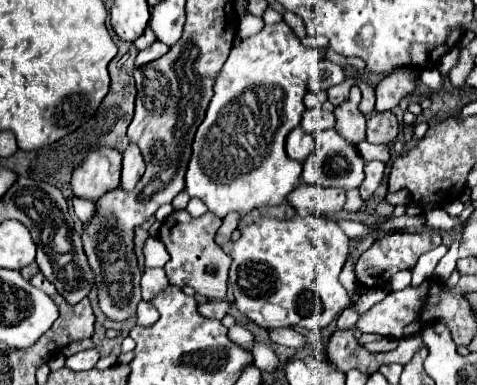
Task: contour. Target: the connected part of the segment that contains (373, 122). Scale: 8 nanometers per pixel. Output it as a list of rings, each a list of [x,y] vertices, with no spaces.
[[[374,112],[368,116],[366,140],[370,144],[392,144],[398,136],[398,118],[394,112]]]

